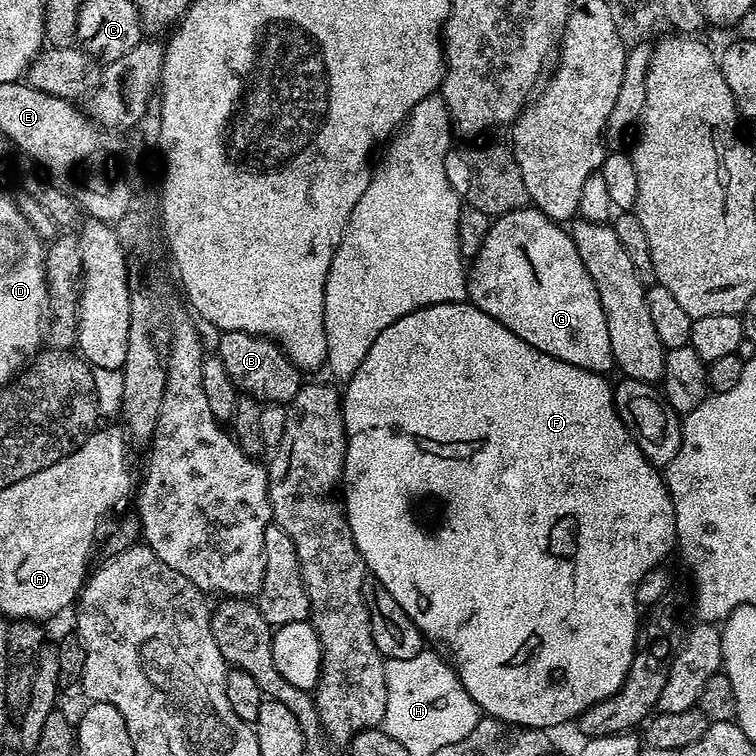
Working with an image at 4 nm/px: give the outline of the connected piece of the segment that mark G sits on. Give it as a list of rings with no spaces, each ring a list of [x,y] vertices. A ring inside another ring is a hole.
[[[531,206],[495,217],[486,234],[486,242],[482,242],[482,250],[471,261],[466,275],[468,300],[474,307],[502,322],[502,326],[518,334],[522,342],[530,342],[534,350],[542,350],[542,354],[550,354],[587,372],[608,374],[608,371],[613,371],[606,314],[602,310],[598,290],[594,290],[594,281],[590,274],[586,274],[582,258],[578,258],[578,246],[574,246],[571,231],[567,227]]]

